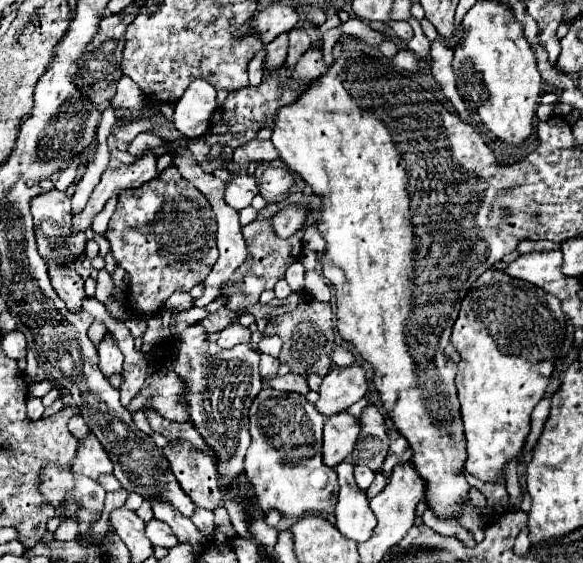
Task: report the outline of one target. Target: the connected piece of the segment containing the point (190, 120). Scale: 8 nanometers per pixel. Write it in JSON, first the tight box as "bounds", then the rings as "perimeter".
{"bounds":[173,80,217,138],"perimeter":[[[195,80],[175,104],[173,124],[185,138],[199,138],[207,132],[211,114],[217,108],[215,88],[205,80]]]}

